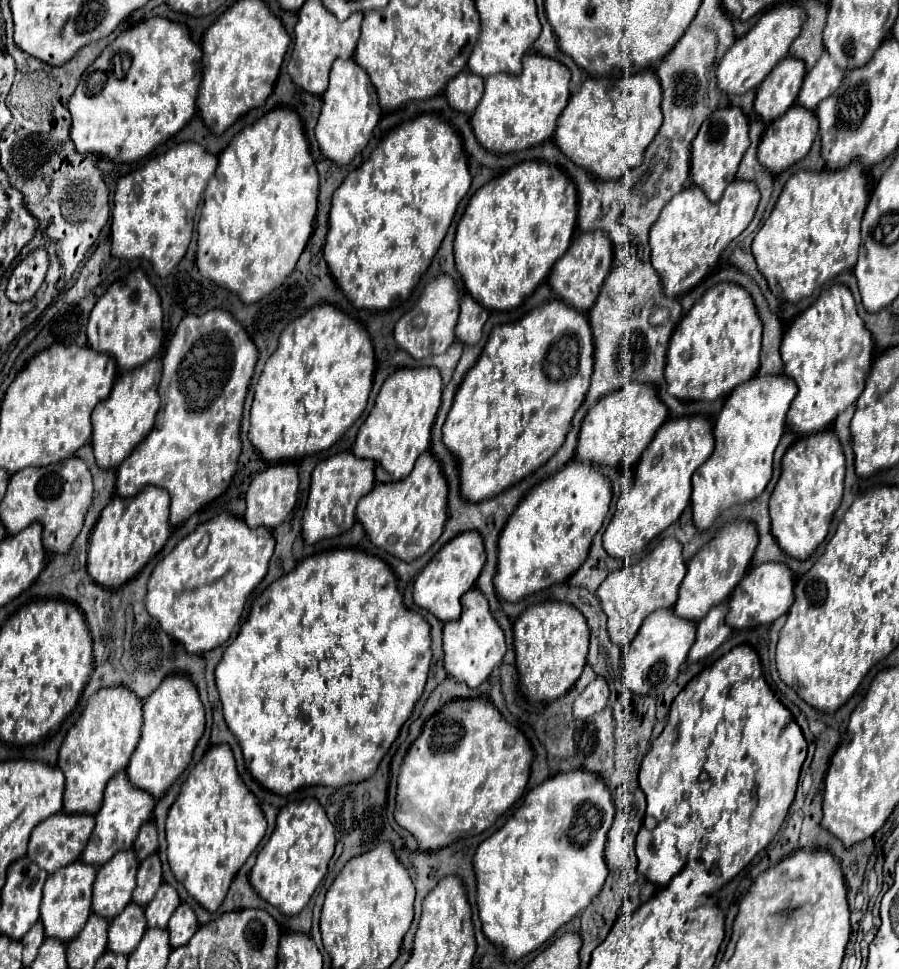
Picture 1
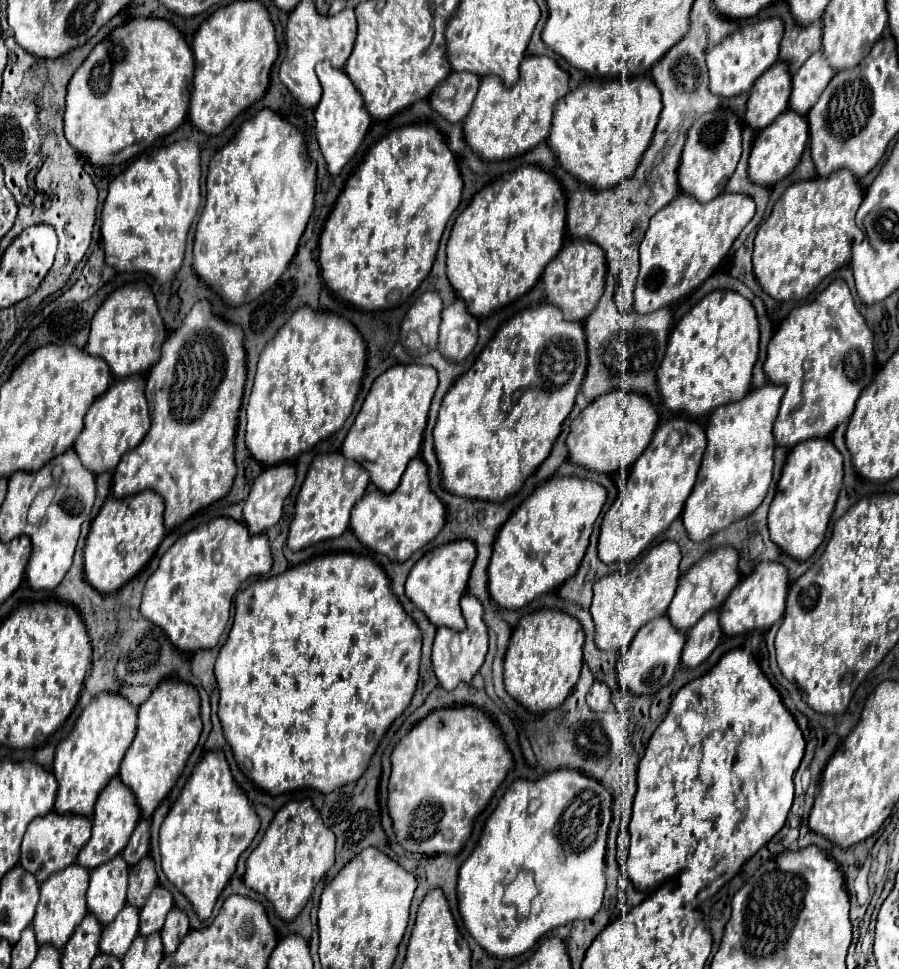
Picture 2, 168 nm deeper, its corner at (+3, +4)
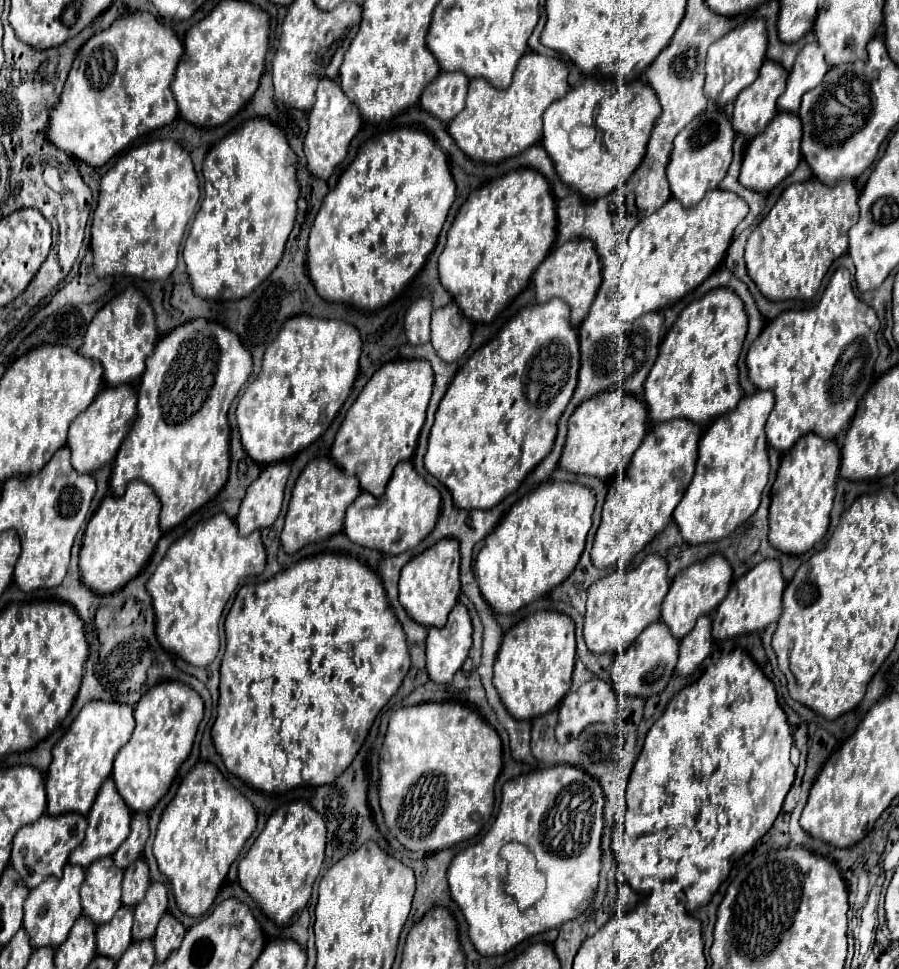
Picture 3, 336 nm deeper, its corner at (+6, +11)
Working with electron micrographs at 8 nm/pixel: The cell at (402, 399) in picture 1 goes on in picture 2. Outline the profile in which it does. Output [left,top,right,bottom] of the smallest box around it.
[342,364,438,494]

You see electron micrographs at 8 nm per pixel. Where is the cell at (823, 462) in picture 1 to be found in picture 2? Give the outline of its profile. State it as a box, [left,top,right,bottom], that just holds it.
[768,440,842,560]

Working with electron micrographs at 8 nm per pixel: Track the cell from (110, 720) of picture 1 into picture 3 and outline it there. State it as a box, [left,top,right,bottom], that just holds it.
[47,701,135,815]

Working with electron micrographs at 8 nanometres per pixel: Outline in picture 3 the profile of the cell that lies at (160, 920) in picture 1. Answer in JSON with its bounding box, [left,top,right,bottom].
[132,883,167,939]

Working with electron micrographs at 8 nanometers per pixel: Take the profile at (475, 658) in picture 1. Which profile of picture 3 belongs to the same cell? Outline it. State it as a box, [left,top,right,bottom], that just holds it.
[425,603,473,683]

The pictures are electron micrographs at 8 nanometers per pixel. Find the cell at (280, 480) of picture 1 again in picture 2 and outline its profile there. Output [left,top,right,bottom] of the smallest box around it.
[244,464,296,534]

